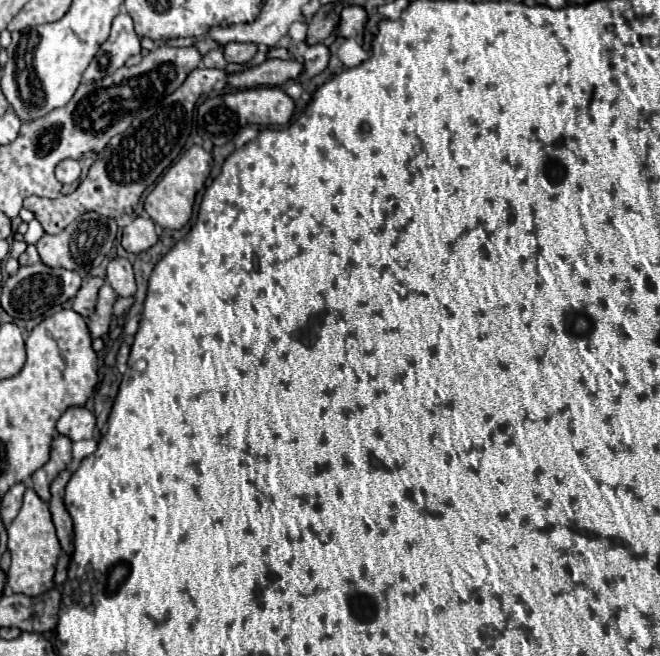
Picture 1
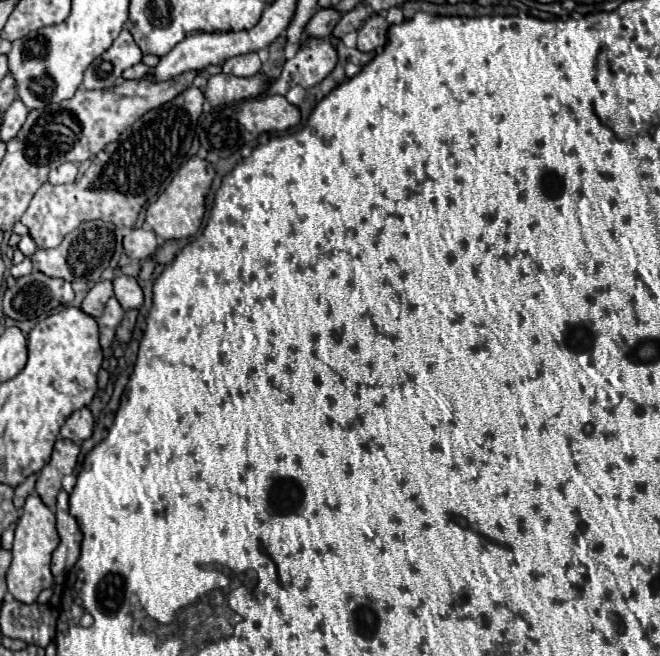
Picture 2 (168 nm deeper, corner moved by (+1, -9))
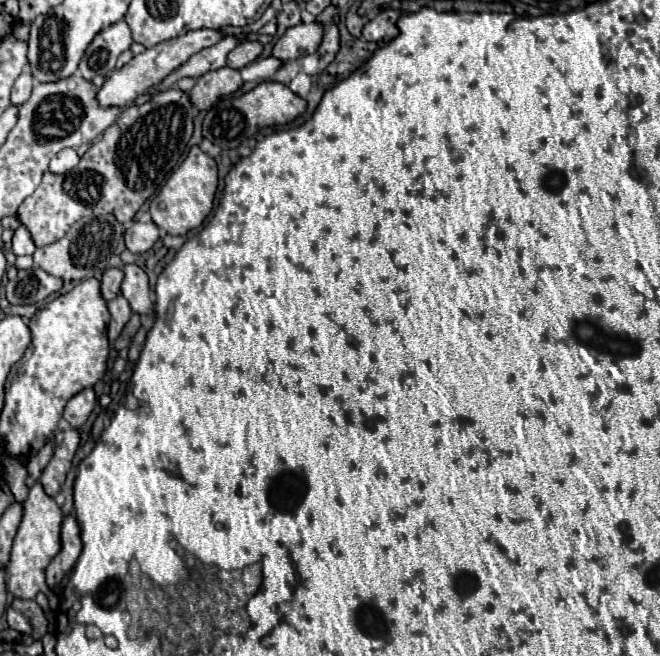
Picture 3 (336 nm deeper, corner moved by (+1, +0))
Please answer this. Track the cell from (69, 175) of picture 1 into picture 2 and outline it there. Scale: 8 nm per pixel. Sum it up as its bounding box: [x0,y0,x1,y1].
[49,162,77,184]

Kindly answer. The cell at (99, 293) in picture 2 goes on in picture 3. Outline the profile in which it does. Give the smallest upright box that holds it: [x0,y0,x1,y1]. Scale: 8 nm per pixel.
[101,269,123,301]

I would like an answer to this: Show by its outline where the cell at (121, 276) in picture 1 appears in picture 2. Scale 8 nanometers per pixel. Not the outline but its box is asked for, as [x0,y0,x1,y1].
[113,274,143,310]

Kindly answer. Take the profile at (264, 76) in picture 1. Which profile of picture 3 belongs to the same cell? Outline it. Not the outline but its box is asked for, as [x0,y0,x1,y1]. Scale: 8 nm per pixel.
[189,67,243,111]

